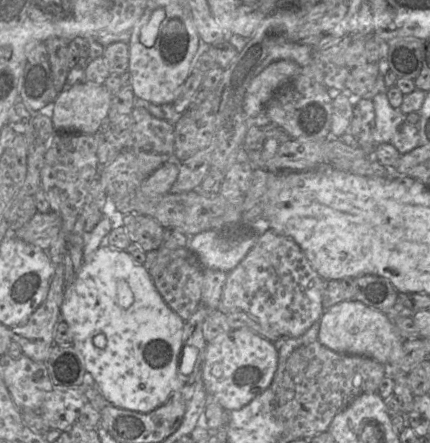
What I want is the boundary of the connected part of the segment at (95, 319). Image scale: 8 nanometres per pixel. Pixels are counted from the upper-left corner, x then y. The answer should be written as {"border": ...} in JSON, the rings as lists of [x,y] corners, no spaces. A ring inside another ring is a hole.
{"border":[[[102,244],[90,255],[90,261],[83,263],[74,282],[65,288],[60,311],[85,370],[111,405],[149,413],[182,392],[186,383],[179,373],[178,362],[185,321],[164,303],[147,269],[137,264],[126,250]]]}

